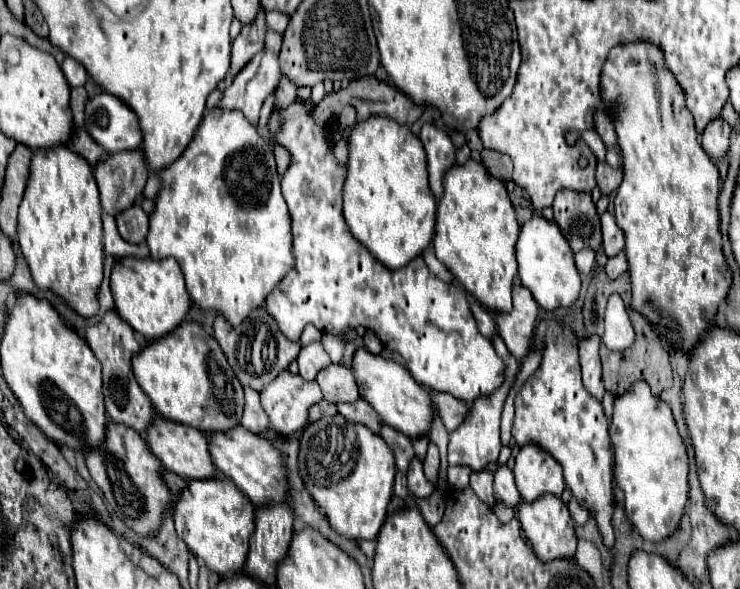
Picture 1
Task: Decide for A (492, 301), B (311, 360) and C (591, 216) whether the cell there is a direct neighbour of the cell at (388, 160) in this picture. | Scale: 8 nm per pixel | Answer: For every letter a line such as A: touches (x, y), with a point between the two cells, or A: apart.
A: touches (435, 223)
B: apart
C: apart

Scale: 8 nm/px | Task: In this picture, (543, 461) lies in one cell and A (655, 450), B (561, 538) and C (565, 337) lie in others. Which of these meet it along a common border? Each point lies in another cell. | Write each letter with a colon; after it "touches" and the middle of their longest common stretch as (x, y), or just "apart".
A: apart
B: touches (540, 496)
C: touches (552, 457)

